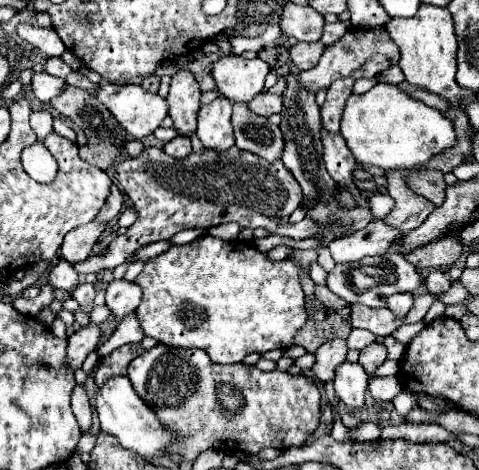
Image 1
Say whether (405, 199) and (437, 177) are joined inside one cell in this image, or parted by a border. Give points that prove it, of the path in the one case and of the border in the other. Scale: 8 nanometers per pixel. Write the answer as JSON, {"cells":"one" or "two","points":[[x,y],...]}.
{"cells":"two","points":[[414,170],[411,174],[407,174],[405,181],[414,192],[417,192],[420,196],[425,196],[437,207]]}

